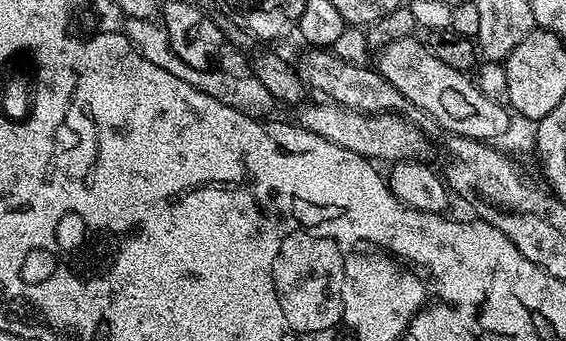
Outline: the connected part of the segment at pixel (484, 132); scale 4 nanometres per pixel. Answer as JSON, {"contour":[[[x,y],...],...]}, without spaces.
{"contour":[[[407,37],[392,41],[387,47],[381,48],[377,55],[376,70],[386,78],[386,82],[392,84],[410,102],[411,108],[417,109],[419,107],[424,114],[431,115],[440,126],[447,127],[454,134],[454,137],[461,137],[466,141],[498,141],[494,139],[509,133],[510,119],[512,120],[511,112],[501,103],[488,107],[487,101],[487,103],[484,103],[484,107],[486,107],[484,113],[480,111],[478,115],[472,115],[472,91],[470,91],[470,86],[475,83],[475,80],[467,72],[452,69],[452,65],[444,65],[444,61],[440,61],[440,57],[432,54],[429,46],[423,40],[421,43],[418,37]]]}

